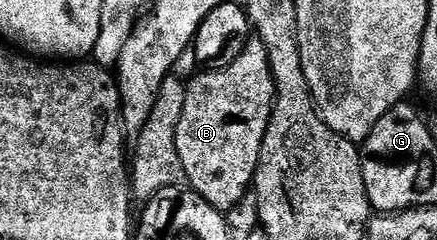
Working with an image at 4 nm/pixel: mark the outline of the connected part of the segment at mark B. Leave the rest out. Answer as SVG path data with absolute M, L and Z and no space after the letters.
M258 40L248 42L245 52L229 64L229 68L203 72L190 79L185 96L185 112L177 124L177 156L181 156L183 171L190 189L203 197L210 206L226 212L252 189L255 169L261 156L261 144L267 135L271 109L275 107L275 75L271 73L265 44Z

